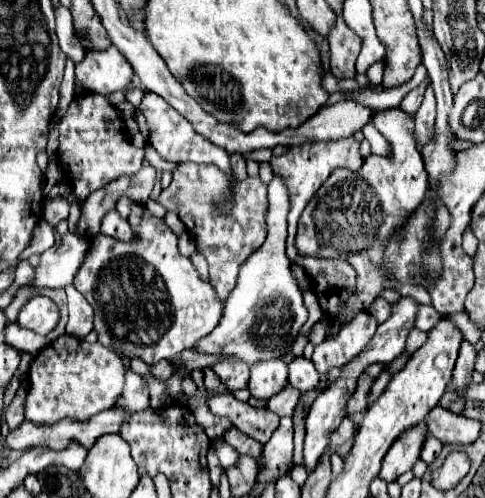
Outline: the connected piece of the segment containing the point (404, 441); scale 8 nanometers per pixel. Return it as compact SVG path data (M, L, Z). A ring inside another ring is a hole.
M420 424L420 428L412 428L412 432L404 432L404 436L400 436L396 444L392 444L388 456L384 456L380 478L394 482L400 474L412 470L412 466L420 458L424 436L428 436L428 428L424 428L424 424Z

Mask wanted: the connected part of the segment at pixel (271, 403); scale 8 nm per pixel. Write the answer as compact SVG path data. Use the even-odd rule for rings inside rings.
M286 386L280 394L276 394L268 400L268 410L276 412L278 416L292 416L294 406L298 402L298 396L300 396L300 390Z

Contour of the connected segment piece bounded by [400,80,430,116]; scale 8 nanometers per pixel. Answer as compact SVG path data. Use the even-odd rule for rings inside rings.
M424 80L418 88L410 90L410 92L404 96L404 100L400 102L400 110L406 112L406 114L410 114L410 116L414 116L414 114L418 112L420 104L422 104L422 96L424 96L424 90L426 90L428 84L430 84L430 80Z

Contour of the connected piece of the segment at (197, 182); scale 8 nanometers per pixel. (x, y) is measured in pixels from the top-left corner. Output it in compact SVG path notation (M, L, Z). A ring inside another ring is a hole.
M182 162L172 172L172 184L164 188L158 196L158 202L180 216L180 220L186 224L190 236L196 240L198 252L208 260L210 264L210 284L220 296L222 302L230 296L240 264L264 244L266 240L266 184L260 178L246 178L242 181L231 181L220 168L208 166L208 164L194 164L194 162ZM228 192L233 192L234 208L228 216L216 216L212 212L212 206L220 202Z

